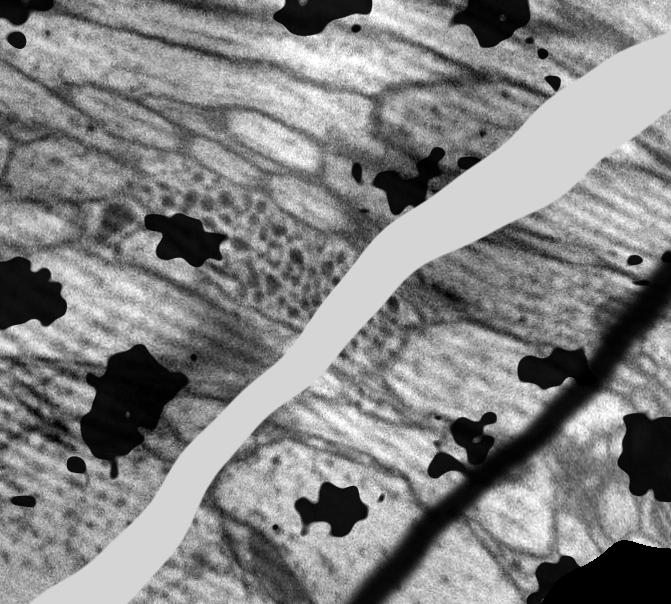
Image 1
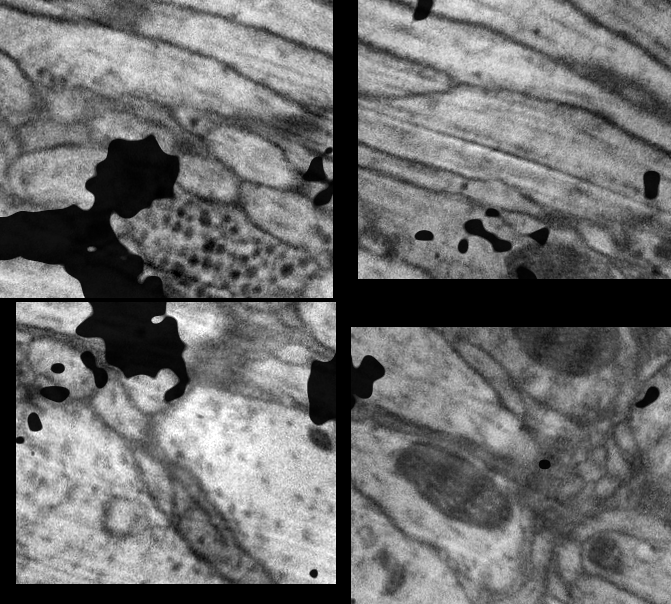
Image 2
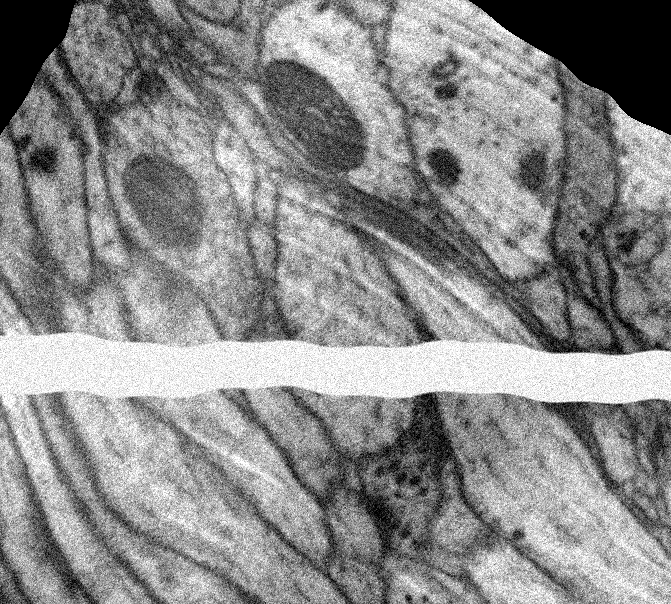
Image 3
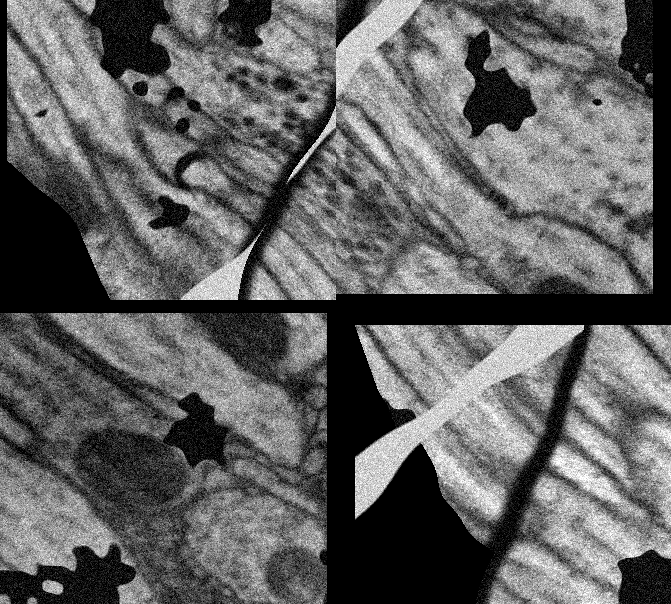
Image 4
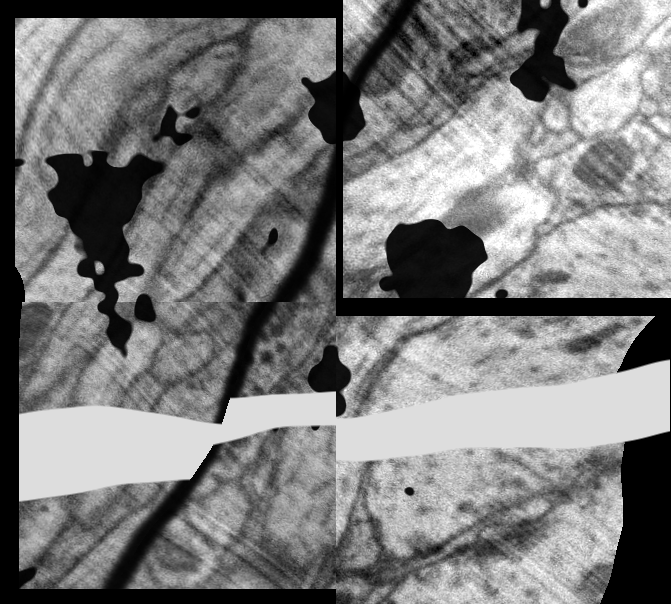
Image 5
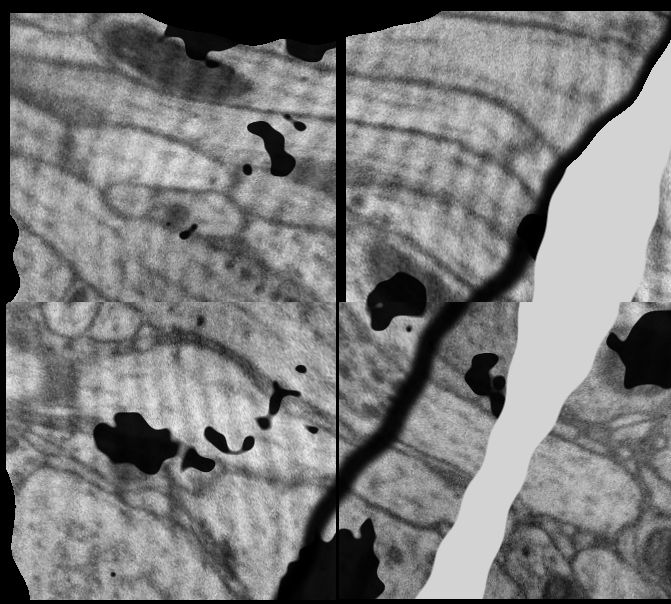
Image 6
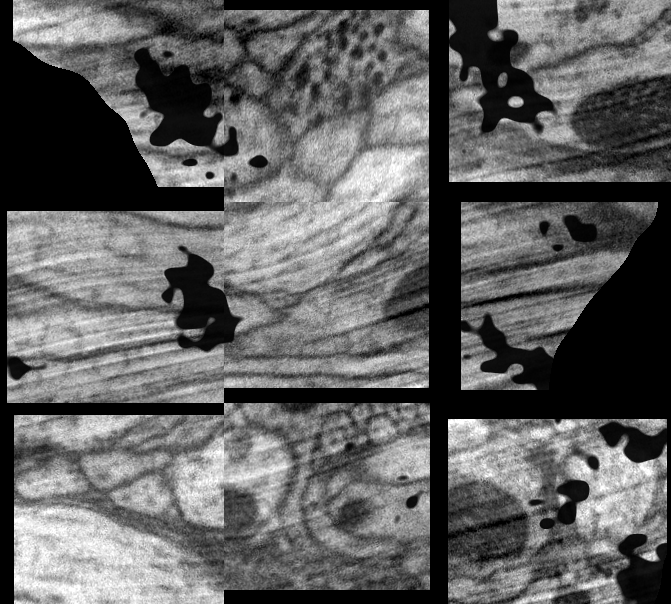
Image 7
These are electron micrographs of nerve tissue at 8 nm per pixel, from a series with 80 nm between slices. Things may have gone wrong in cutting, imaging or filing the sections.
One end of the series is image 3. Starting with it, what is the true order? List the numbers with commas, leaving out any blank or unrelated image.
3, 7, 2, 1, 4, 5, 6

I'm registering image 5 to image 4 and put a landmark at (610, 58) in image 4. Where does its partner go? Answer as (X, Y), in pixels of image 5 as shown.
(560, 502)

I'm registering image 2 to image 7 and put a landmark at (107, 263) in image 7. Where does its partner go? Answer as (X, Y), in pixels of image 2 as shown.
(480, 124)

